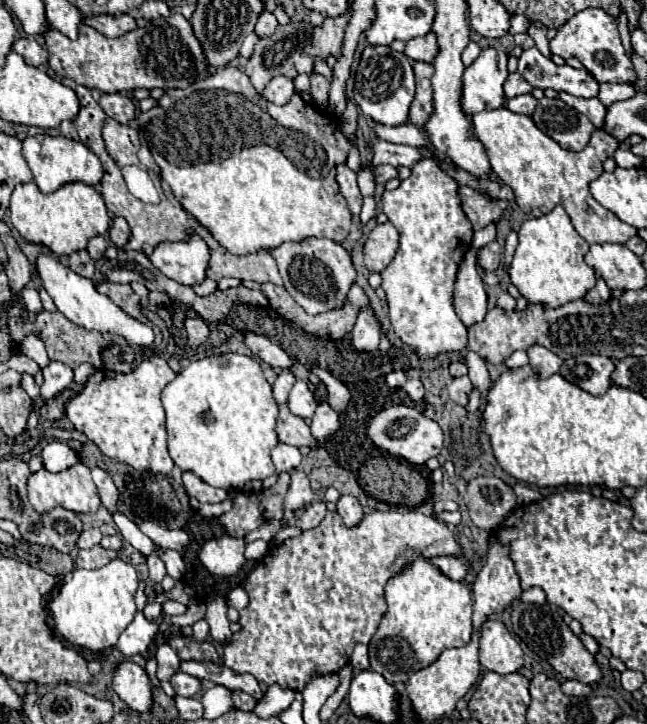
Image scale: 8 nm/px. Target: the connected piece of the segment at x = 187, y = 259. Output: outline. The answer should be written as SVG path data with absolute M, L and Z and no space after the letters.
M192 234L188 242L164 242L156 246L150 262L170 280L194 286L204 280L208 258L206 242Z

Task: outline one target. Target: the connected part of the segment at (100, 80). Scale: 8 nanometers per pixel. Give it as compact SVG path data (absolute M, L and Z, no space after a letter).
M182 14L150 20L146 28L136 28L120 38L106 38L86 24L80 24L78 40L74 42L56 30L48 30L44 38L50 54L48 64L56 74L72 78L86 88L98 88L106 94L136 88L188 88L192 82L210 74L204 48L200 40L196 40L190 20Z

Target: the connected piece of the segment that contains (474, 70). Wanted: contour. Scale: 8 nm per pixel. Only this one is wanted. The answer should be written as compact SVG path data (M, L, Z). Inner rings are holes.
M486 48L464 70L462 108L470 116L480 110L494 110L504 106L502 84L508 78L508 54L504 50Z

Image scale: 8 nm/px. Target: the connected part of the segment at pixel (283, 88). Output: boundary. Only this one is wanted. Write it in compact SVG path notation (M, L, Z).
M276 76L276 78L272 78L272 80L268 82L268 86L264 88L262 96L264 96L268 102L272 102L272 104L286 104L286 102L292 98L294 92L296 92L296 90L294 90L294 84L292 84L290 78L286 78L286 76Z

